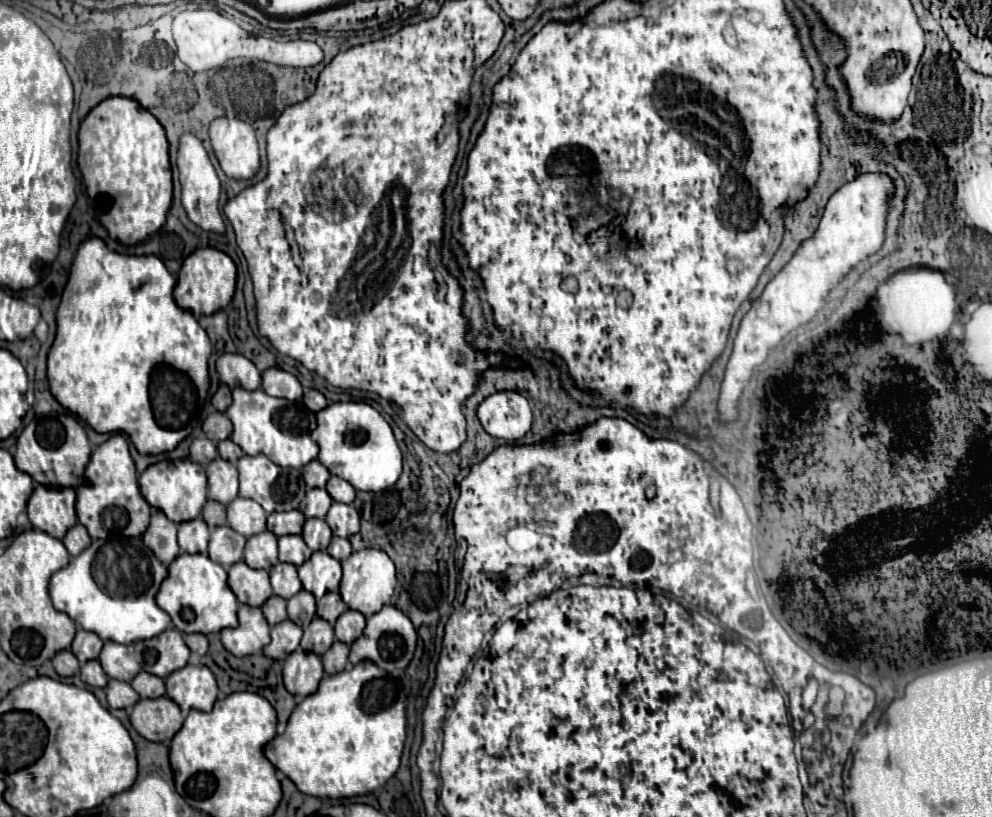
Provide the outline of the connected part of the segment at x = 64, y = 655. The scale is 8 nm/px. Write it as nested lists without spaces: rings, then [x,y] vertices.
[[[71,651],[57,653],[57,657],[53,657],[53,667],[59,673],[59,677],[71,677],[79,673],[79,661],[77,657],[73,657]]]

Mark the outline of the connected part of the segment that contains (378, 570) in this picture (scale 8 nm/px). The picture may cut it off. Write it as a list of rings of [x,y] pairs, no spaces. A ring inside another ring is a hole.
[[[381,549],[355,551],[345,561],[341,561],[341,567],[343,567],[341,597],[349,609],[359,611],[365,617],[369,617],[369,615],[381,611],[381,607],[389,603],[397,579],[395,579],[395,565],[385,551],[381,551]]]

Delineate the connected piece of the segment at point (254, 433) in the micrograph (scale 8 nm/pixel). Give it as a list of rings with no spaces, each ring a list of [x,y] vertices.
[[[237,387],[233,389],[233,403],[225,415],[233,423],[231,441],[237,443],[247,455],[263,453],[271,461],[277,461],[277,465],[291,469],[301,469],[309,461],[317,459],[319,447],[311,439],[311,431],[315,429],[315,413],[305,409],[301,401],[271,397],[263,389],[247,391]]]

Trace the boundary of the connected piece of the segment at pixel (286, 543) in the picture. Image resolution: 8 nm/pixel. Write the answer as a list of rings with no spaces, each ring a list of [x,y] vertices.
[[[285,535],[279,537],[279,561],[283,563],[293,563],[293,565],[303,565],[305,561],[305,541],[299,535]]]

